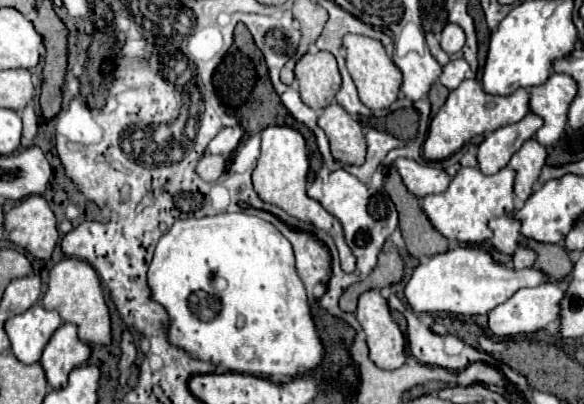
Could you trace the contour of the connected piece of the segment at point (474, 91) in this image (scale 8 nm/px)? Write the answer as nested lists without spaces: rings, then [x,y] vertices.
[[[465,79],[457,89],[453,89],[445,101],[445,105],[439,109],[439,113],[433,117],[429,125],[429,135],[423,145],[423,157],[427,161],[443,161],[451,157],[455,151],[459,151],[467,141],[471,141],[475,135],[495,131],[503,125],[517,123],[529,113],[529,91],[517,89],[509,97],[501,95],[489,95],[483,91],[481,83],[475,79]]]

